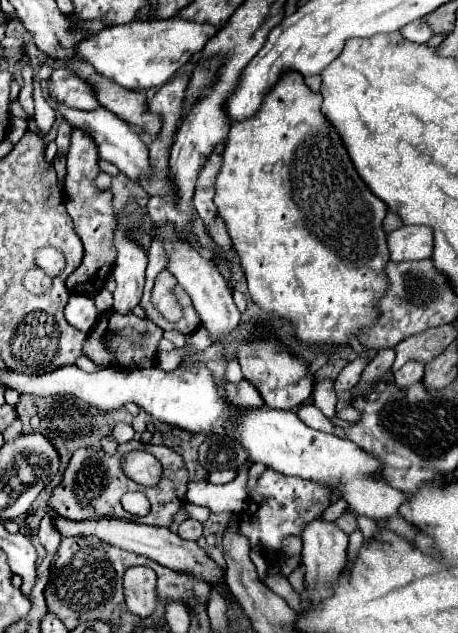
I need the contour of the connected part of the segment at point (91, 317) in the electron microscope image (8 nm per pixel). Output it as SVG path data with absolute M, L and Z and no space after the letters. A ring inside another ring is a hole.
M71 295L69 303L65 307L65 319L75 329L79 329L83 333L89 333L99 319L99 311L93 303L93 297L89 297L89 295Z

